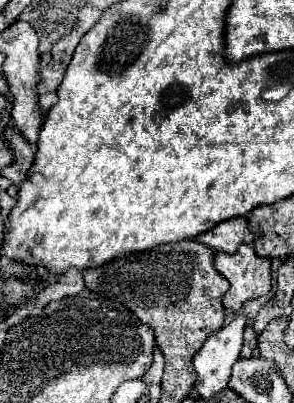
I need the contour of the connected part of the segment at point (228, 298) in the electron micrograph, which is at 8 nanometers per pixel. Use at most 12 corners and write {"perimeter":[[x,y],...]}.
{"perimeter":[[250,245],[216,253],[214,269],[230,281],[222,301],[236,313],[270,291],[270,259]]}

